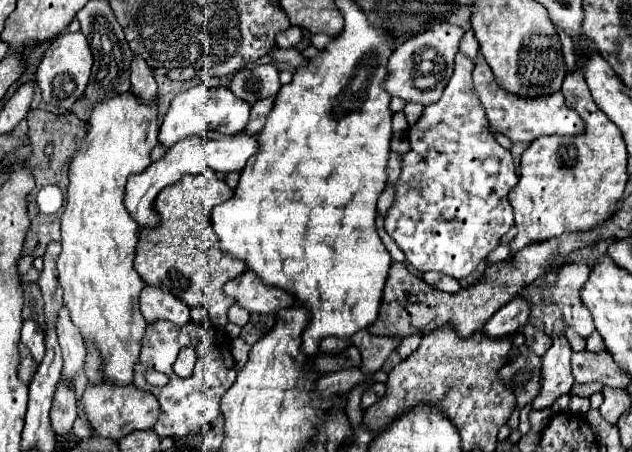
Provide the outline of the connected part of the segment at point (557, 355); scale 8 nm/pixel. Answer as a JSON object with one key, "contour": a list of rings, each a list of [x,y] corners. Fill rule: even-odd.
{"contour":[[[556,320],[554,324],[554,344],[550,346],[550,350],[542,356],[542,386],[538,396],[532,400],[532,410],[544,410],[546,406],[552,406],[556,402],[558,396],[568,394],[572,384],[574,384],[574,376],[572,376],[572,368],[570,368],[570,344],[564,336],[564,322]]]}

